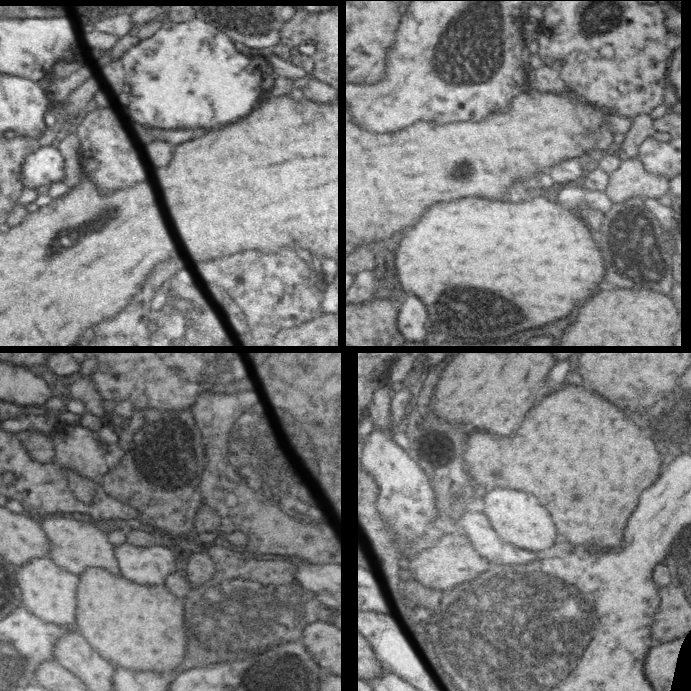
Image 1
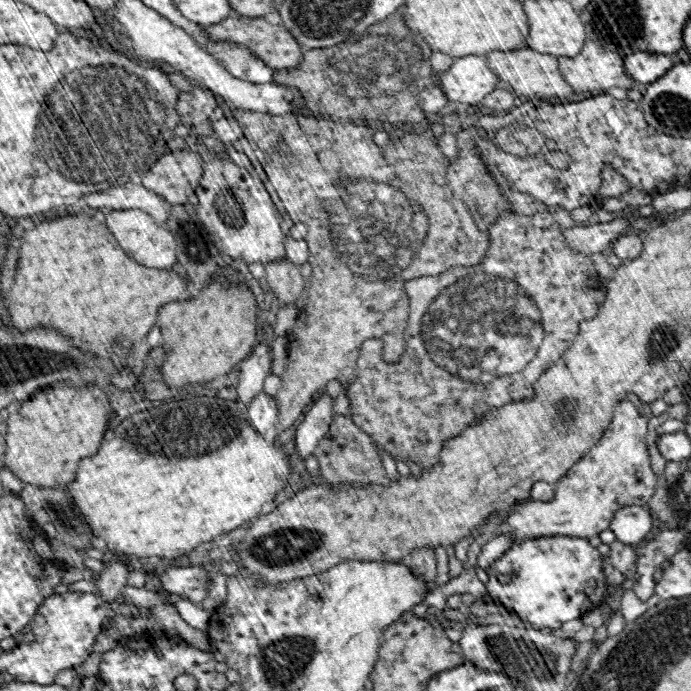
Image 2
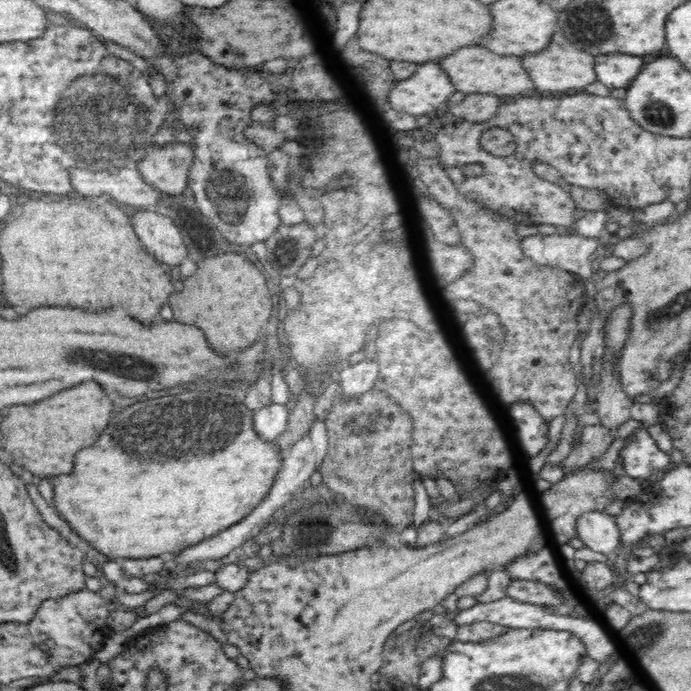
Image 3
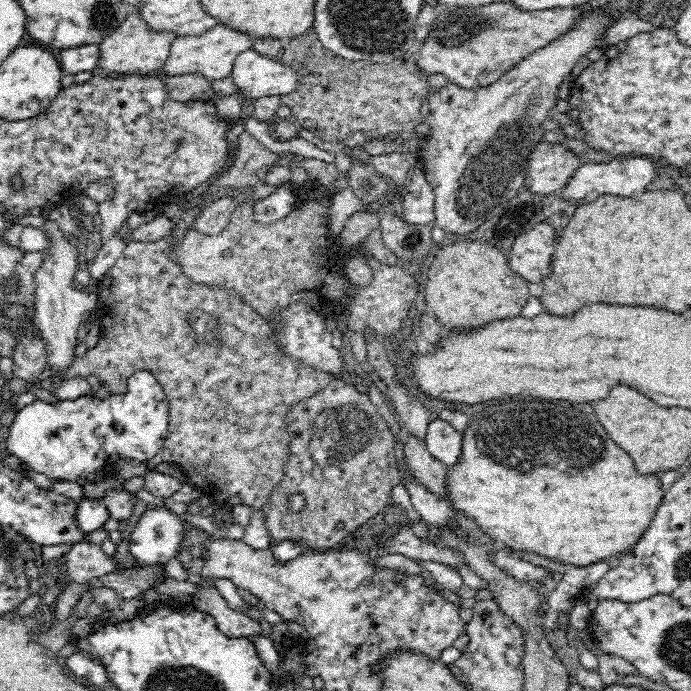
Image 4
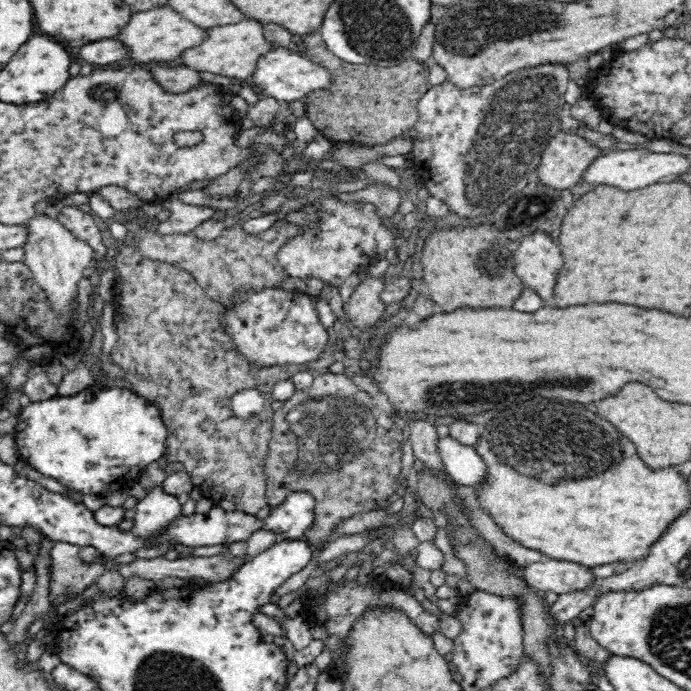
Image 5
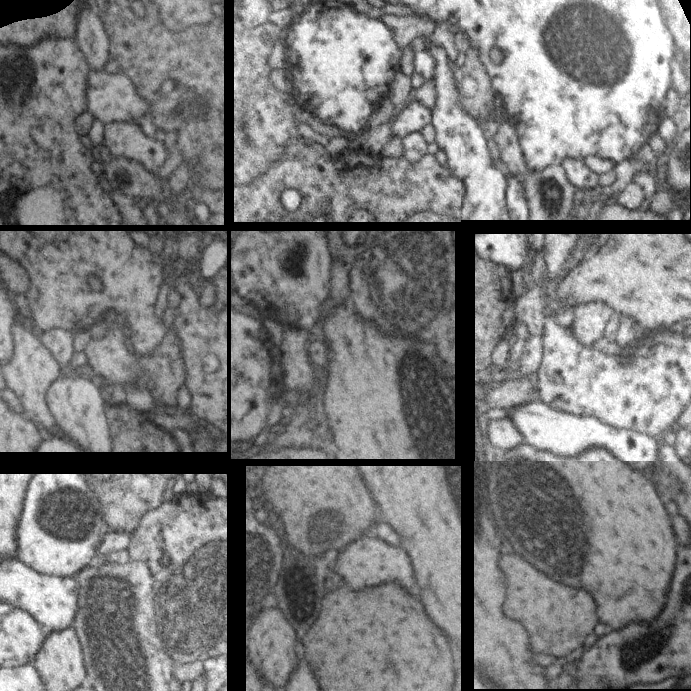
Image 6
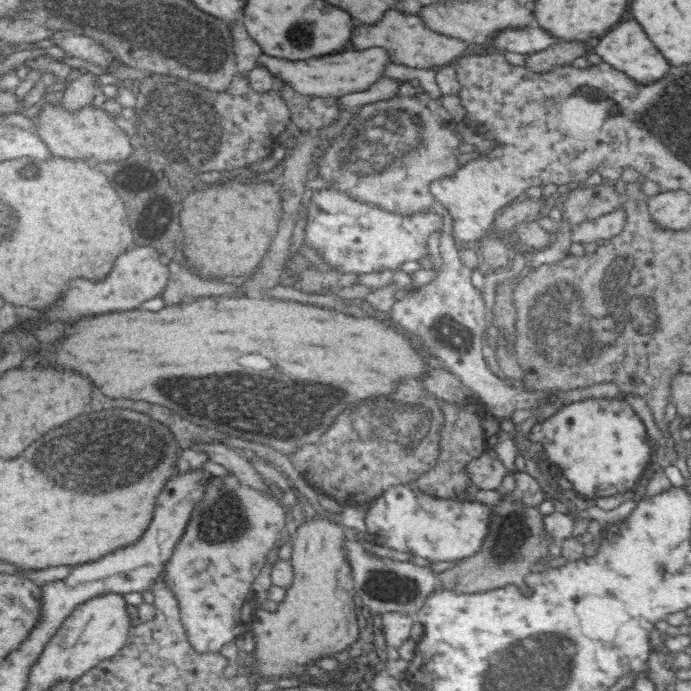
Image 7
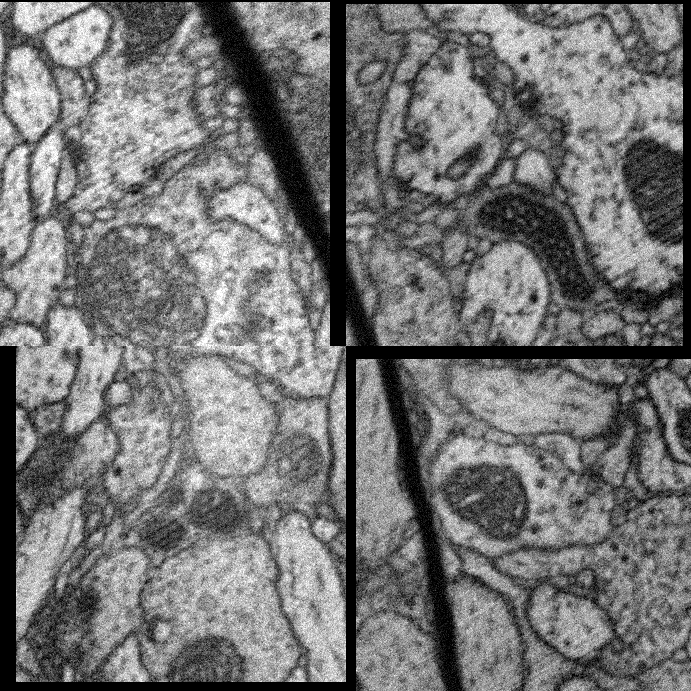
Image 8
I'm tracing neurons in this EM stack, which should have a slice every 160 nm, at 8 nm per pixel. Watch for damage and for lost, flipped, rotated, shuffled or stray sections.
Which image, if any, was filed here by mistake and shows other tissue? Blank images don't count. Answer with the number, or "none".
none

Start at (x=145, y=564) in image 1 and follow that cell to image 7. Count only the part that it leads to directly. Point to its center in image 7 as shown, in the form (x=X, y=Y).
(x=349, y=72)

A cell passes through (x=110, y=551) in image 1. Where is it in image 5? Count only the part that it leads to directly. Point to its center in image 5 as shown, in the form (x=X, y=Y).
(x=231, y=51)

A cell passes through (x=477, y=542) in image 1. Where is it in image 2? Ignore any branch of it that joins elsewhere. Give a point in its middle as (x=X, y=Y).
(x=132, y=197)

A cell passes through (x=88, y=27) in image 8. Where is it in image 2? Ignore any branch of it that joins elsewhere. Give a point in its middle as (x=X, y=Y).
(x=688, y=103)

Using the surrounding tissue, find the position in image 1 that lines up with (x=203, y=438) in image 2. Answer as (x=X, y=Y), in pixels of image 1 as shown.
(x=486, y=300)

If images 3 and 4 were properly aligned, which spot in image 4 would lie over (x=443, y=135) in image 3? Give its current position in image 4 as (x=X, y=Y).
(x=220, y=121)

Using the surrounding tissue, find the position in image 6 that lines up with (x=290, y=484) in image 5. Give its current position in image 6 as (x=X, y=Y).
(x=446, y=239)

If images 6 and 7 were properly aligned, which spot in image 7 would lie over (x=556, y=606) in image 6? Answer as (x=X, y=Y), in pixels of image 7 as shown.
(x=26, y=427)

